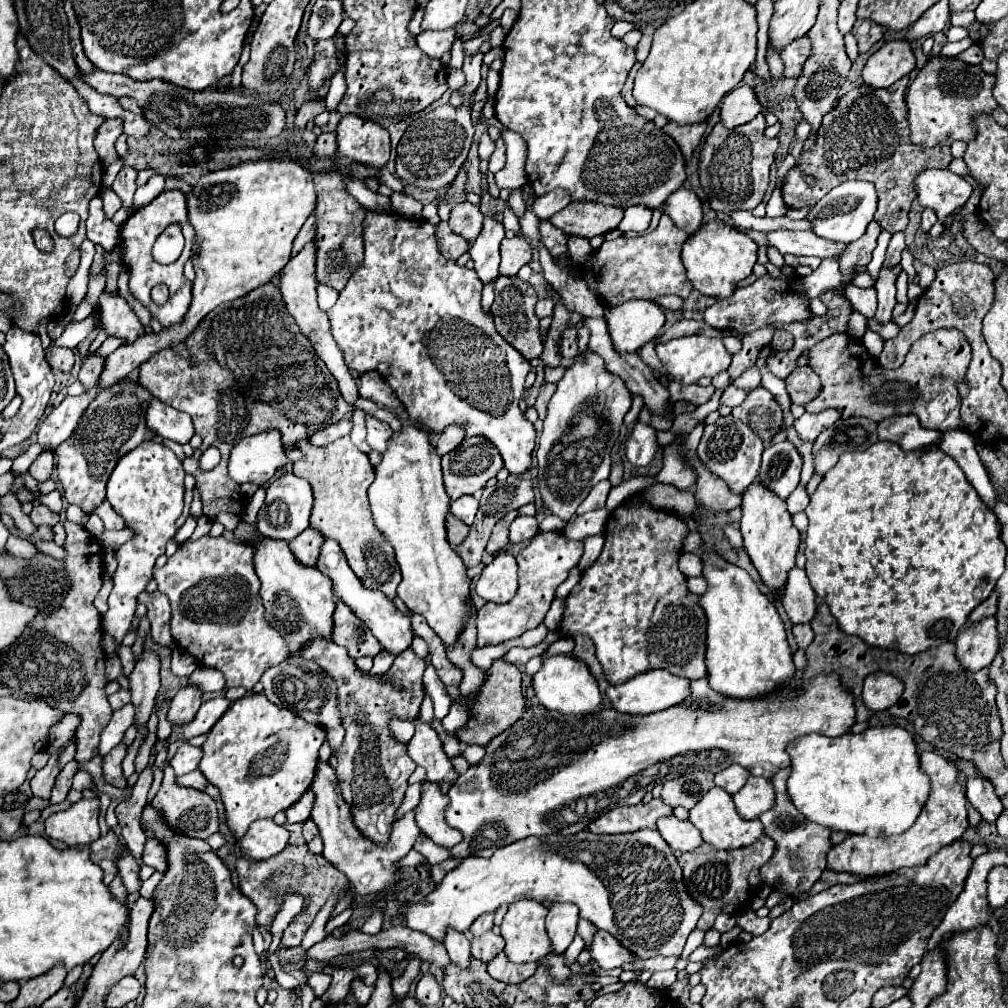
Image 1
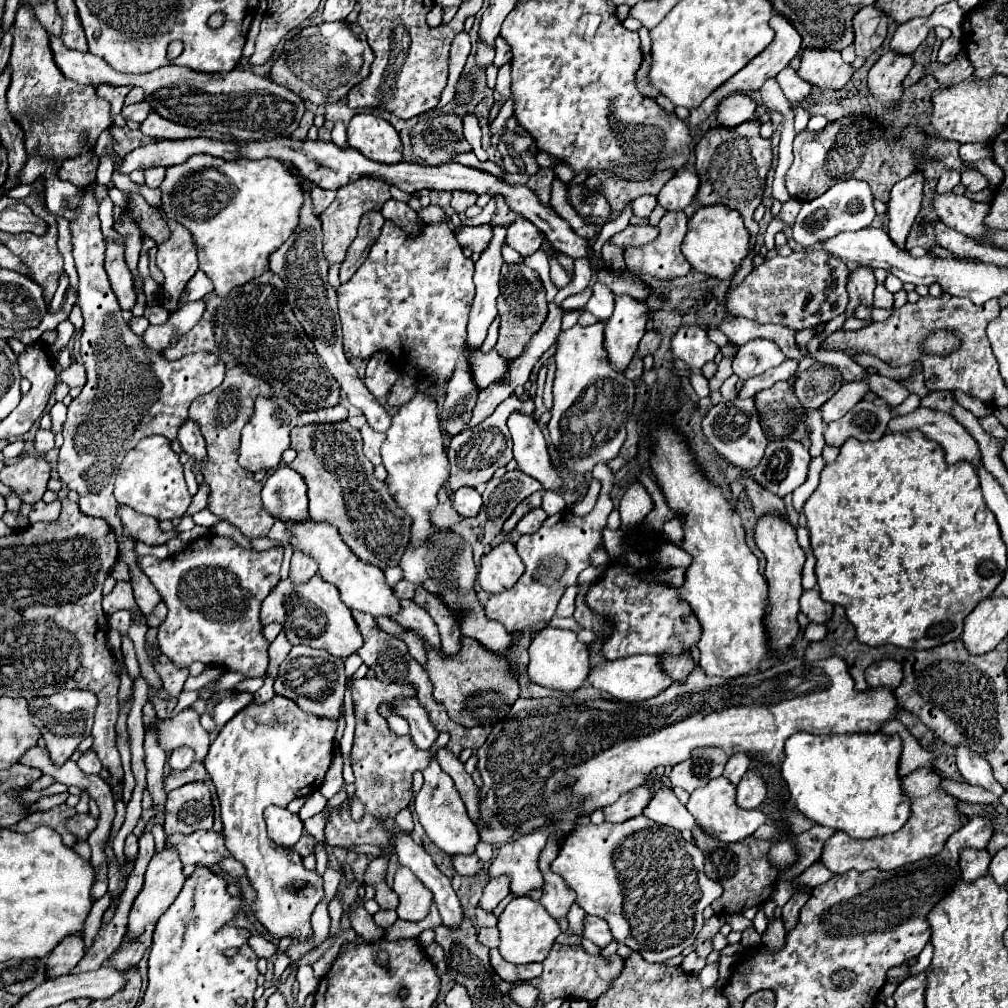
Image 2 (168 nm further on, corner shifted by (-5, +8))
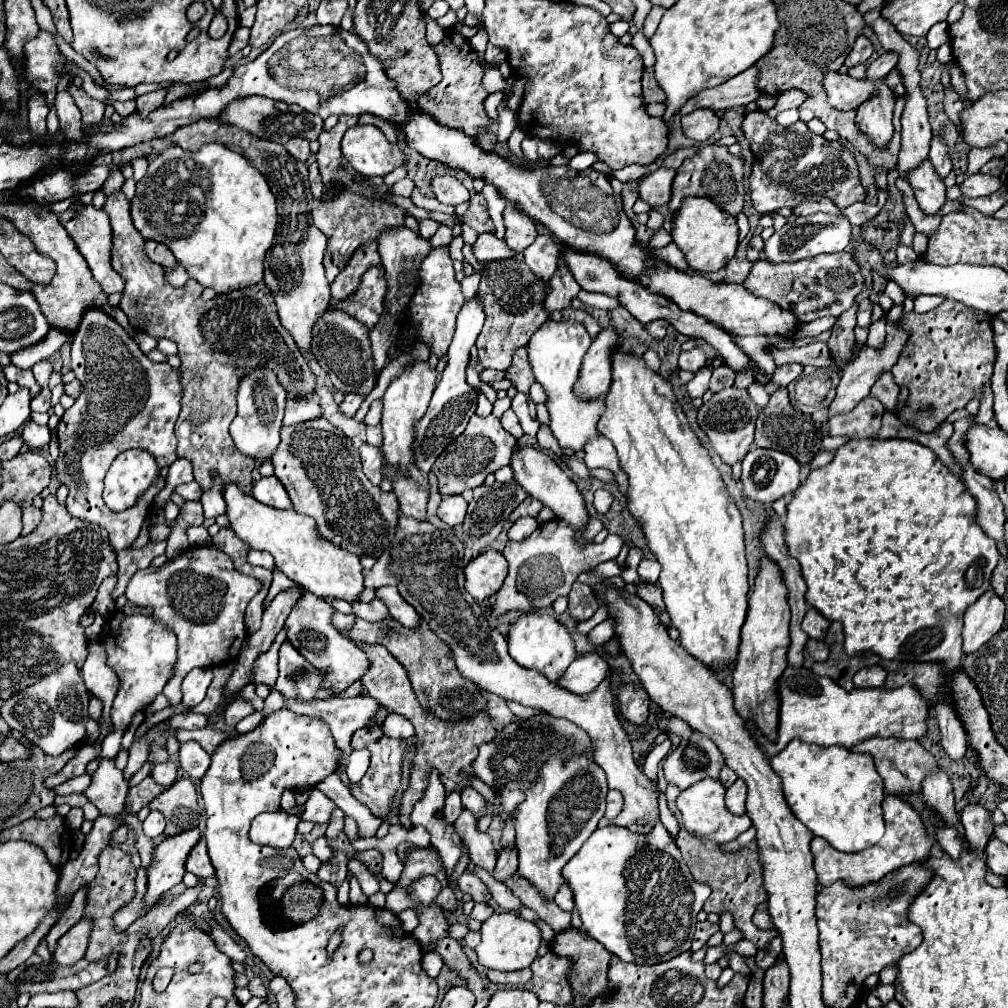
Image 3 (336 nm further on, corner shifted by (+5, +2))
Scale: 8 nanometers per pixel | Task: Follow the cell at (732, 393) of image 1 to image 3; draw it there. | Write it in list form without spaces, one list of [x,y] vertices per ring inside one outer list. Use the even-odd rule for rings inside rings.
[[[797,363],[781,365],[781,367],[775,369],[775,373],[769,379],[769,385],[765,385],[765,389],[771,393],[775,387],[787,387],[791,381],[795,381],[801,375],[801,371],[803,371],[803,367],[797,365]]]

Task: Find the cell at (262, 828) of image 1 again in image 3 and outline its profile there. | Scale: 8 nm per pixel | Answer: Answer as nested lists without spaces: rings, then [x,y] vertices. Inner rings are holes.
[[[283,811],[261,813],[255,817],[249,837],[253,843],[269,847],[289,847],[295,839],[295,827],[299,817]]]

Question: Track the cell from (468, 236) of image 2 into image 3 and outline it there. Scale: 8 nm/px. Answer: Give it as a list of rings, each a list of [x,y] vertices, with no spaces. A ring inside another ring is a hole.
[[[481,233],[477,237],[477,241],[473,243],[473,253],[483,263],[515,257],[515,253],[507,247],[507,243],[501,241],[501,239],[497,239],[493,233]]]

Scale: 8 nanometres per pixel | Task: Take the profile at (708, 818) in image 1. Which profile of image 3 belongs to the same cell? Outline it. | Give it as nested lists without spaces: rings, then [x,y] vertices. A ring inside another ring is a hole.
[[[703,779],[697,785],[691,785],[689,789],[681,791],[677,797],[677,807],[683,815],[685,829],[701,839],[715,841],[719,845],[725,845],[733,839],[737,839],[741,833],[745,833],[751,827],[751,819],[747,815],[733,815],[727,811],[723,797],[725,797],[726,788],[721,785],[721,781],[715,779]]]

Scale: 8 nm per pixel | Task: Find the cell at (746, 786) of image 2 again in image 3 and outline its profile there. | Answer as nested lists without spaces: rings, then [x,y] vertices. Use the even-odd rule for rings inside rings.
[[[737,779],[725,795],[725,805],[733,815],[743,815],[745,813],[745,793],[747,793],[747,785],[743,779]]]

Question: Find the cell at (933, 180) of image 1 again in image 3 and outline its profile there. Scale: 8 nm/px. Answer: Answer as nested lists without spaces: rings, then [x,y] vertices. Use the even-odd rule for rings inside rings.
[[[981,173],[967,177],[967,179],[959,185],[963,197],[985,197],[985,195],[991,195],[993,191],[997,191],[999,187],[1001,187],[999,177],[981,175]]]

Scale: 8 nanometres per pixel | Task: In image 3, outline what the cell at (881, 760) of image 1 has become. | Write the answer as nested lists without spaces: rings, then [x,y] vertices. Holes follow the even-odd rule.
[[[799,739],[771,759],[771,767],[781,777],[785,799],[795,817],[817,837],[827,839],[837,851],[863,851],[885,833],[883,809],[885,789],[873,759],[867,753],[853,753],[845,747],[817,747]]]

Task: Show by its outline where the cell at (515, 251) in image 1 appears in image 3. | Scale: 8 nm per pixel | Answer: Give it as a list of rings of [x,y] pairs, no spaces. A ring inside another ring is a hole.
[[[507,205],[503,211],[503,219],[505,219],[505,243],[509,245],[509,249],[513,249],[515,253],[523,253],[537,237],[537,227],[533,225],[533,221],[517,211],[513,205]]]

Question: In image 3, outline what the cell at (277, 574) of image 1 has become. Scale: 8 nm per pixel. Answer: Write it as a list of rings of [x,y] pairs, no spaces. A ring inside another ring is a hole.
[[[307,591],[297,601],[297,605],[293,607],[293,611],[289,613],[289,617],[285,621],[285,629],[287,629],[287,641],[309,663],[313,663],[317,669],[321,669],[325,673],[325,679],[323,679],[321,687],[323,689],[331,689],[333,693],[341,693],[351,683],[355,683],[357,679],[361,679],[361,675],[369,667],[369,661],[367,661],[365,653],[351,639],[343,637],[341,631],[331,623],[333,615],[335,615],[333,605],[329,605],[327,601],[315,597],[313,593]]]

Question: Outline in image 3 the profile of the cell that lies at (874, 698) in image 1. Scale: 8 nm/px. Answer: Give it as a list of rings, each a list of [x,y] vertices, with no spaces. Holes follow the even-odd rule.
[[[873,665],[857,671],[857,675],[853,677],[853,683],[855,687],[883,687],[885,677],[887,677],[887,671],[879,665]]]

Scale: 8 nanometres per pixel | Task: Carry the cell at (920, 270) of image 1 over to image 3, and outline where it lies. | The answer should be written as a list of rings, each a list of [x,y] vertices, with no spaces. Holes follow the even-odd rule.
[[[920,295],[914,300],[914,311],[925,313],[939,306],[945,299],[941,296]]]

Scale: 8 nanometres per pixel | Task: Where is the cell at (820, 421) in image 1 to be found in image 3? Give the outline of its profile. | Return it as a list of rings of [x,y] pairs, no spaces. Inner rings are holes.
[[[893,305],[893,309],[887,313],[887,341],[885,341],[885,347],[881,351],[865,347],[849,365],[845,365],[845,369],[841,371],[841,381],[837,385],[837,395],[835,395],[835,399],[831,401],[831,405],[827,409],[829,417],[851,411],[861,399],[865,399],[869,395],[873,383],[879,379],[879,373],[887,371],[887,369],[891,369],[895,365],[895,361],[897,361],[897,357],[901,353],[901,347],[907,341],[907,337],[905,337],[907,333],[903,329],[897,329],[897,321],[901,319],[901,313],[903,313],[903,305]]]

